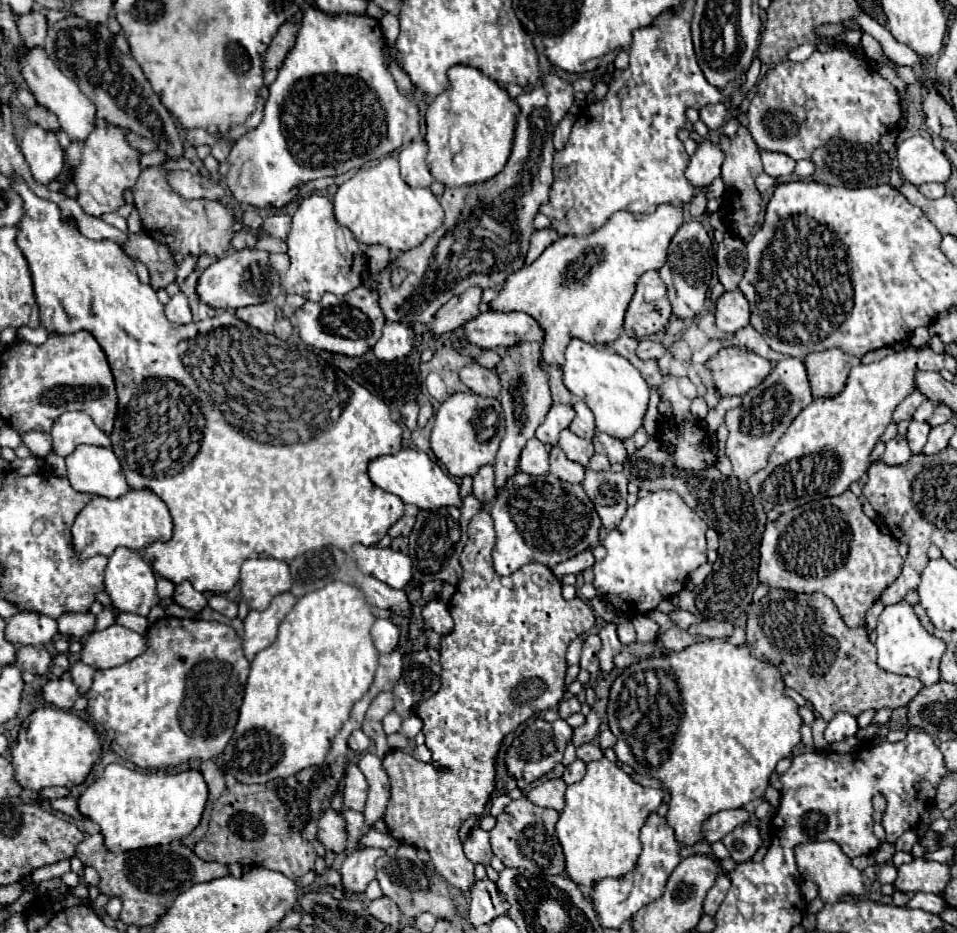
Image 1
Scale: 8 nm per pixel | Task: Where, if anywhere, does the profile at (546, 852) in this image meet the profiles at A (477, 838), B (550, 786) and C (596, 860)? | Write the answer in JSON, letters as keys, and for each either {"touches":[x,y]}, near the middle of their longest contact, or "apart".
{"A":{"touches":[490,844]},"B":{"touches":[542,806]},"C":{"touches":[560,845]}}

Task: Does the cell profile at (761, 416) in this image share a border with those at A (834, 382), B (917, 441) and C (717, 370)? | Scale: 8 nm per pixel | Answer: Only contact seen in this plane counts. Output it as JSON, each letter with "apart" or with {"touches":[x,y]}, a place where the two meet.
{"A":{"touches":[808,379]},"B":"apart","C":{"touches":[759,383]}}

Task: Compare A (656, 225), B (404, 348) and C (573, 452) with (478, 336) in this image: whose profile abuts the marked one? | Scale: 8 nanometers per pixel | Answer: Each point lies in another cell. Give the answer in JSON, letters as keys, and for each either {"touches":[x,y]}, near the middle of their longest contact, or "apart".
{"A":{"touches":[528,315]},"B":"apart","C":"apart"}

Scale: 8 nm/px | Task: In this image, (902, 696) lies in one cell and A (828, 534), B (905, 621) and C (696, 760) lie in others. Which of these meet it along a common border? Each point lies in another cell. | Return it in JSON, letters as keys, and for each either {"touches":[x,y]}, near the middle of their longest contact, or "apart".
{"A":{"touches":[824,595]},"B":{"touches":[892,671]},"C":{"touches":[767,661]}}

